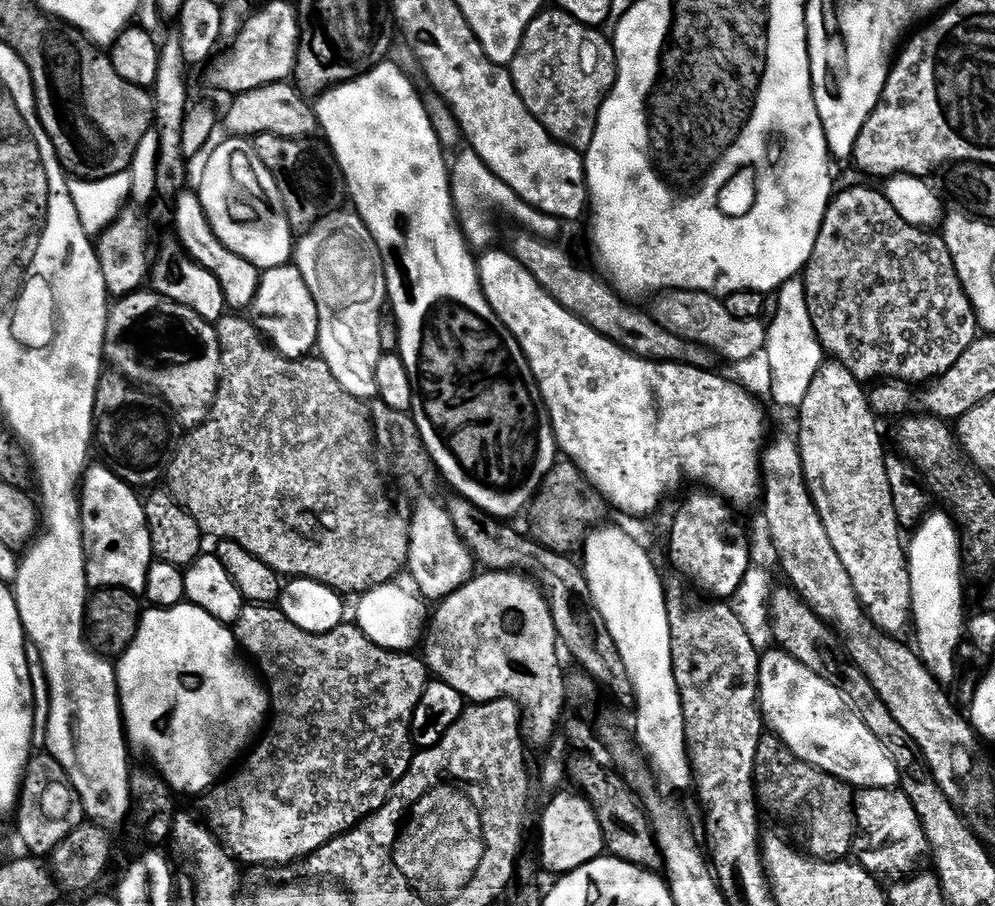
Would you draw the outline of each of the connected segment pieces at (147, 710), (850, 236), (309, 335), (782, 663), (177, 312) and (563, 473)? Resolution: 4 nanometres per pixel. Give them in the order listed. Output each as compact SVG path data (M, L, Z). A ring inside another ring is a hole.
M187 602L175 604L173 608L149 607L140 617L140 628L136 631L134 642L125 650L124 655L119 657L118 663L115 665L116 690L120 693L120 711L122 713L127 739L135 747L137 744L138 747L148 750L156 762L156 765L154 765L155 769L174 793L181 794L181 792L185 792L188 796L203 797L205 793L221 783L225 773L249 751L250 743L248 744L248 739L252 735L255 737L265 727L266 721L270 716L270 697L268 690L258 679L257 673L251 667L248 669L244 665L243 659L245 660L245 657L236 643L235 631L218 618L206 614L206 610L202 610L197 604Z
M848 188L845 192L837 191L833 195L832 203L826 210L826 218L822 222L822 230L818 234L818 242L814 242L814 254L808 259L808 266L802 273L802 281L805 286L806 304L809 307L809 316L813 320L814 330L817 332L817 338L825 353L835 363L846 366L850 369L856 379L861 382L869 382L875 376L897 376L897 381L911 382L910 380L926 380L932 382L950 370L958 361L958 358L965 354L966 348L974 343L978 337L978 325L976 323L976 311L972 309L970 298L954 270L954 262L950 258L950 250L946 246L943 235L935 231L915 228L890 202L885 198L883 191L872 188ZM820 264L844 264L848 268L848 276L840 276L840 284L836 284L836 296L832 292L824 292L824 280L816 276L816 268Z
M291 263L263 269L258 294L250 309L250 319L265 340L288 360L302 360L317 347L319 338L318 306L311 297L306 279Z
M773 648L761 653L759 664L760 711L765 727L787 745L800 760L822 772L838 777L849 787L895 789L900 782L897 764L885 752L878 738L862 721L855 708L848 703L840 691L830 682L816 674L804 663L798 662L788 652Z
M155 290L144 291L121 296L109 307L105 361L124 379L159 397L170 412L172 407L171 415L191 430L207 420L220 385L218 334L194 310L167 300Z
M561 459L561 464L556 464L548 472L548 477L540 484L540 489L530 500L530 507L526 516L532 519L532 540L553 554L559 554L565 548L572 552L581 547L587 540L590 532L597 527L596 524L604 516L606 501L595 488L589 484L588 479L580 472L578 465L571 460Z

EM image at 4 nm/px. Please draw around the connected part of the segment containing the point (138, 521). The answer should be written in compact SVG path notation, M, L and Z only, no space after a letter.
M89 463L84 469L82 483L78 489L80 494L80 525L84 535L84 561L86 562L86 578L92 590L106 588L125 588L127 592L143 593L146 586L146 574L154 562L150 530L144 513L144 500L136 497L136 492L116 472L107 468L107 463Z

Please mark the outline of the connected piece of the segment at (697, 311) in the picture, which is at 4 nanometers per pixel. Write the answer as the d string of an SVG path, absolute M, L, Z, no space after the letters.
M686 288L664 290L657 296L660 297L650 307L651 315L663 328L678 334L683 340L689 340L691 344L703 344L709 352L717 357L725 356L728 360L752 360L765 351L768 336L765 321L734 318L734 314L726 310L721 297Z

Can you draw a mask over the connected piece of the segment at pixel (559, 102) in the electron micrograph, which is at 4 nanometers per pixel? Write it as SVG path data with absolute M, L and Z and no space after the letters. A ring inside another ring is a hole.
M545 10L530 22L510 71L526 110L542 122L545 130L567 148L587 150L594 138L600 107L616 84L613 41L600 28L590 28L570 14Z

